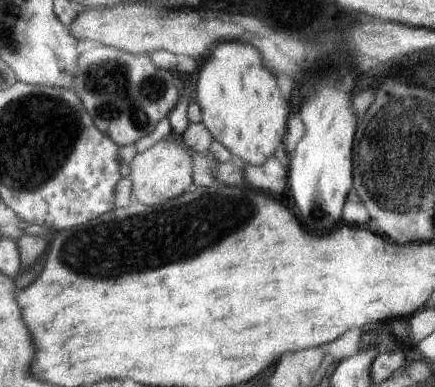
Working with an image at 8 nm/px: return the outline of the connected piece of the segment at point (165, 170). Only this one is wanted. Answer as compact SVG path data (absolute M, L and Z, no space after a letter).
M168 136L144 152L137 153L129 164L132 171L129 175L132 181L132 197L148 207L174 199L186 193L194 185L190 153L182 149L178 143L170 141Z

